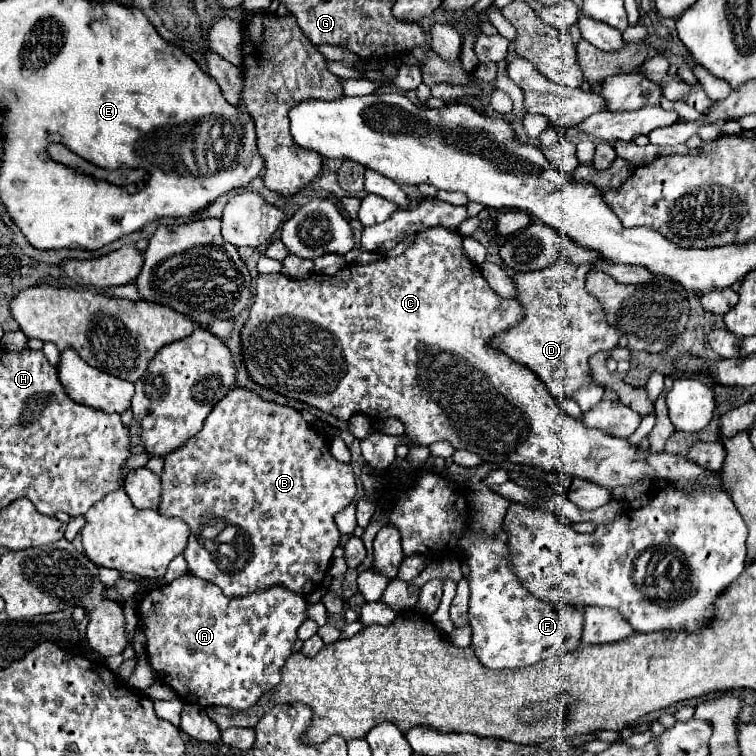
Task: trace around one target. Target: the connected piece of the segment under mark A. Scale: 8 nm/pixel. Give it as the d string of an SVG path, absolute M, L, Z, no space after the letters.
M183 574L169 584L169 594L165 588L151 592L151 612L139 610L139 618L147 636L145 648L149 664L157 678L165 686L171 686L183 702L201 708L227 706L233 710L247 710L263 692L279 684L281 666L293 652L299 626L307 620L307 602L303 596L283 592L283 588L255 592L255 596L245 596L243 600L227 600L215 584L193 574Z

